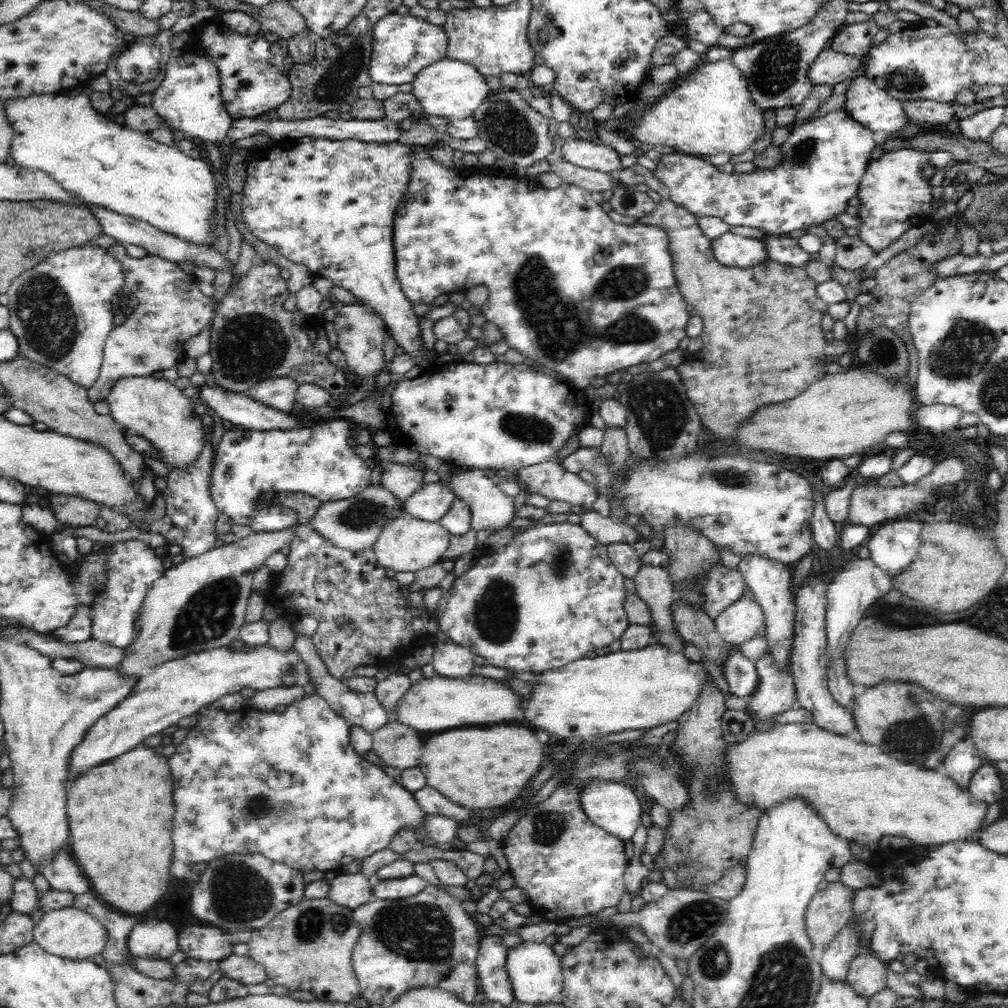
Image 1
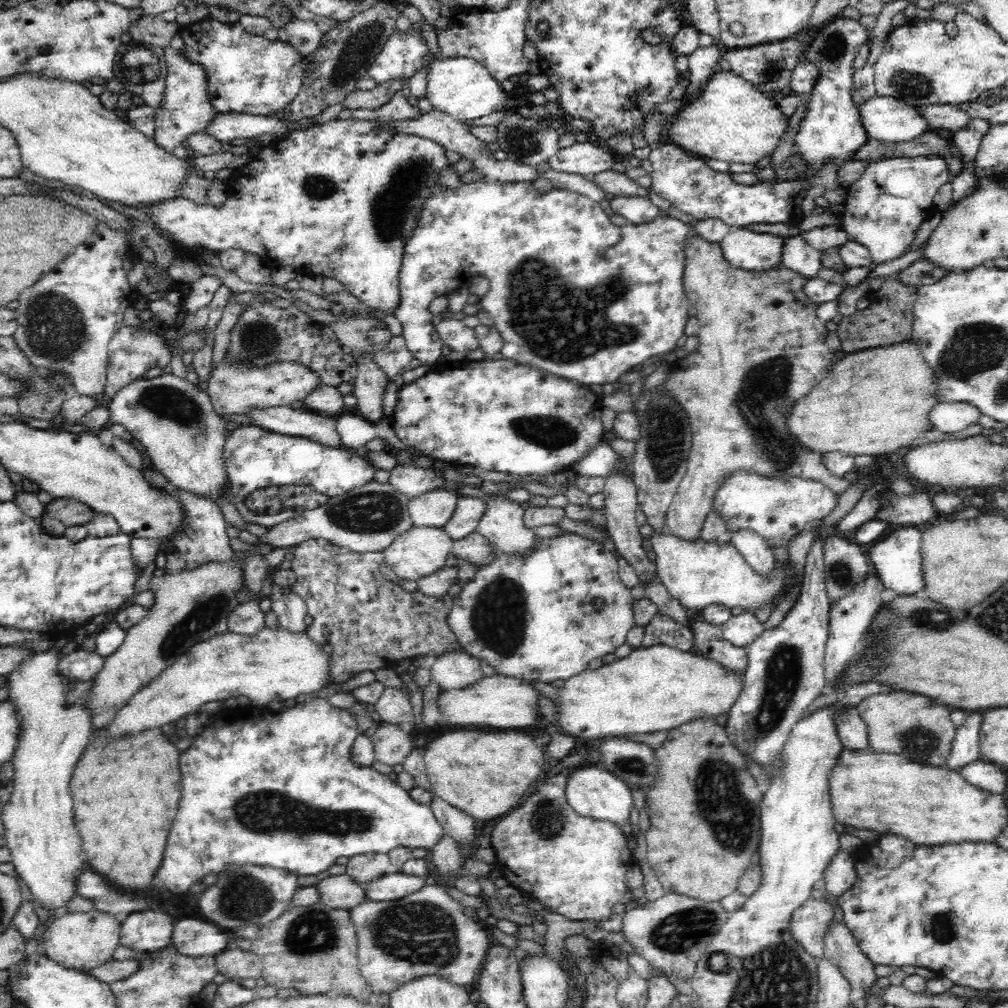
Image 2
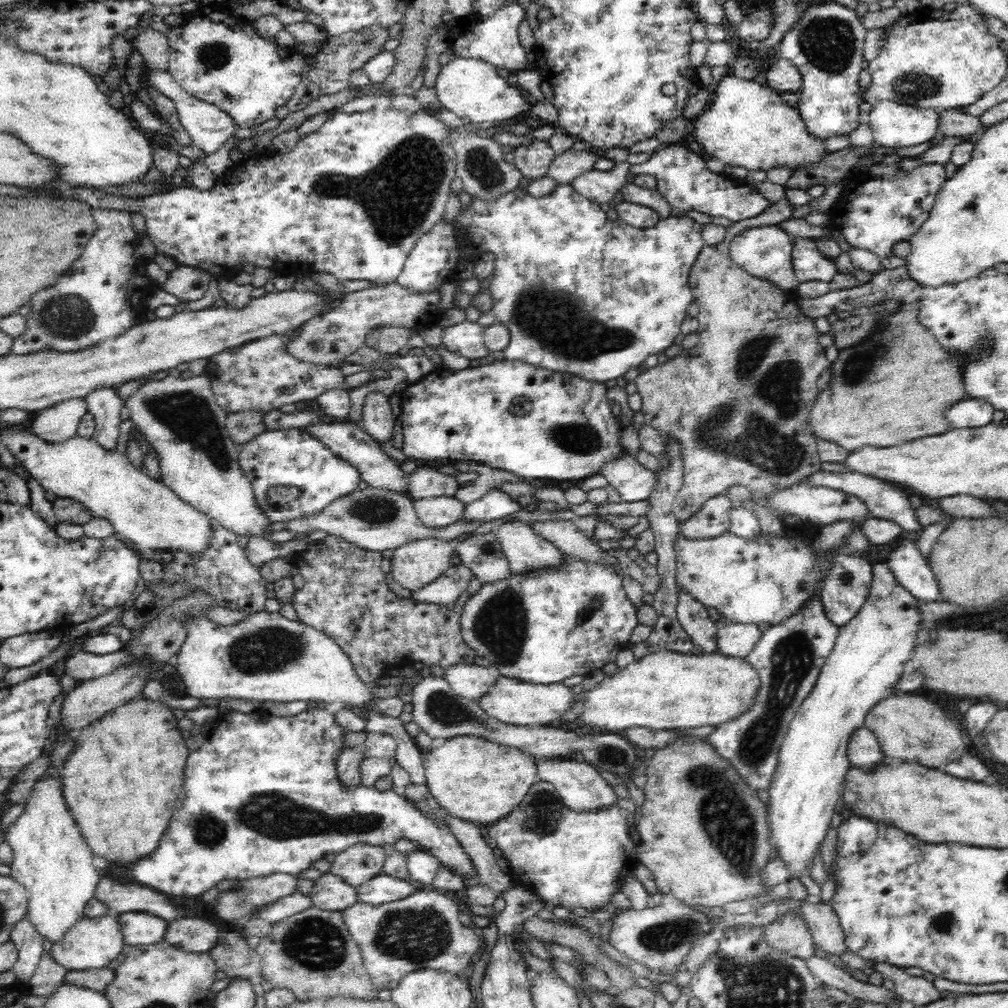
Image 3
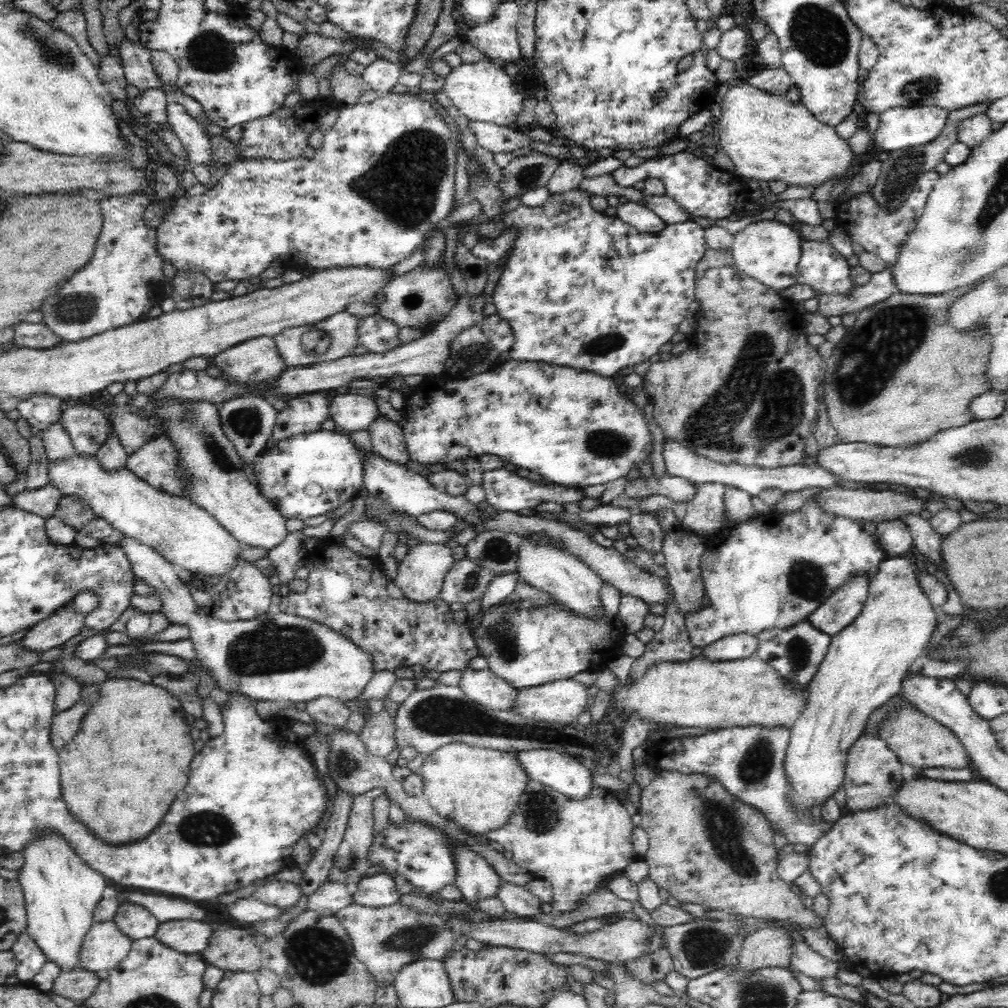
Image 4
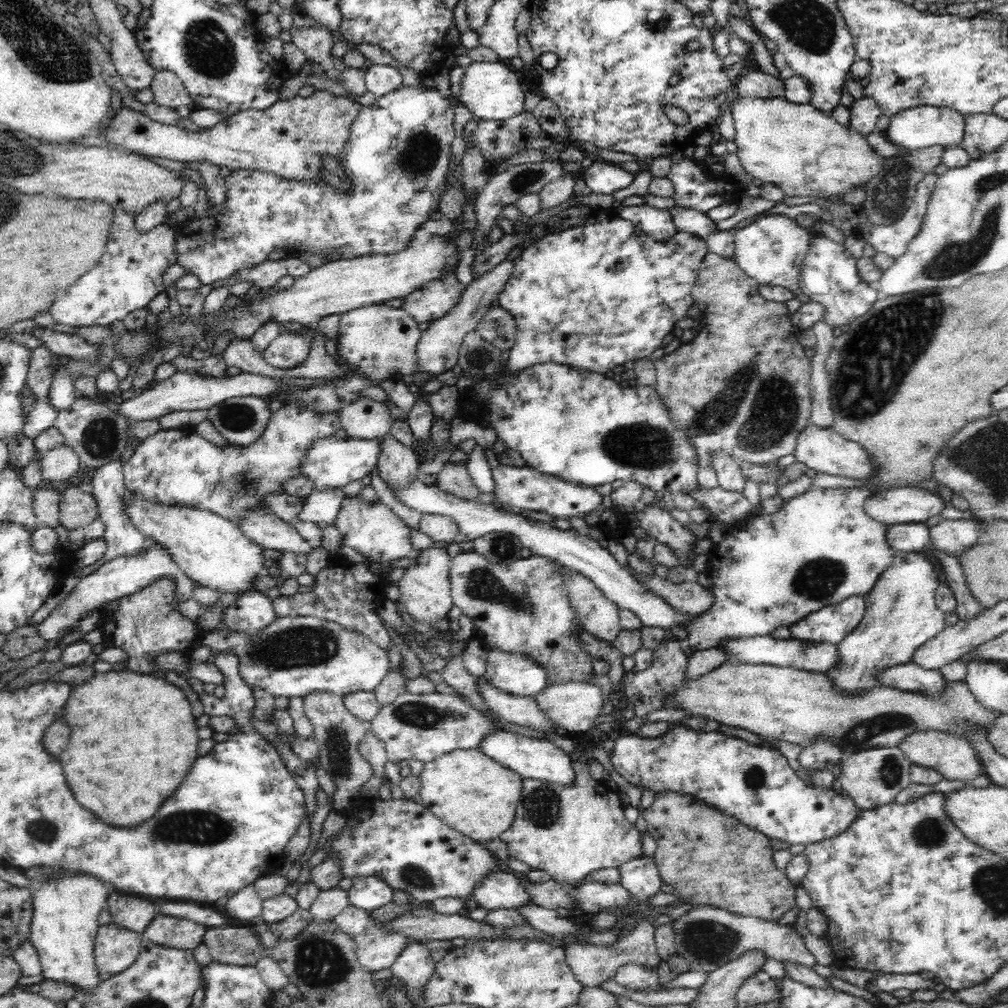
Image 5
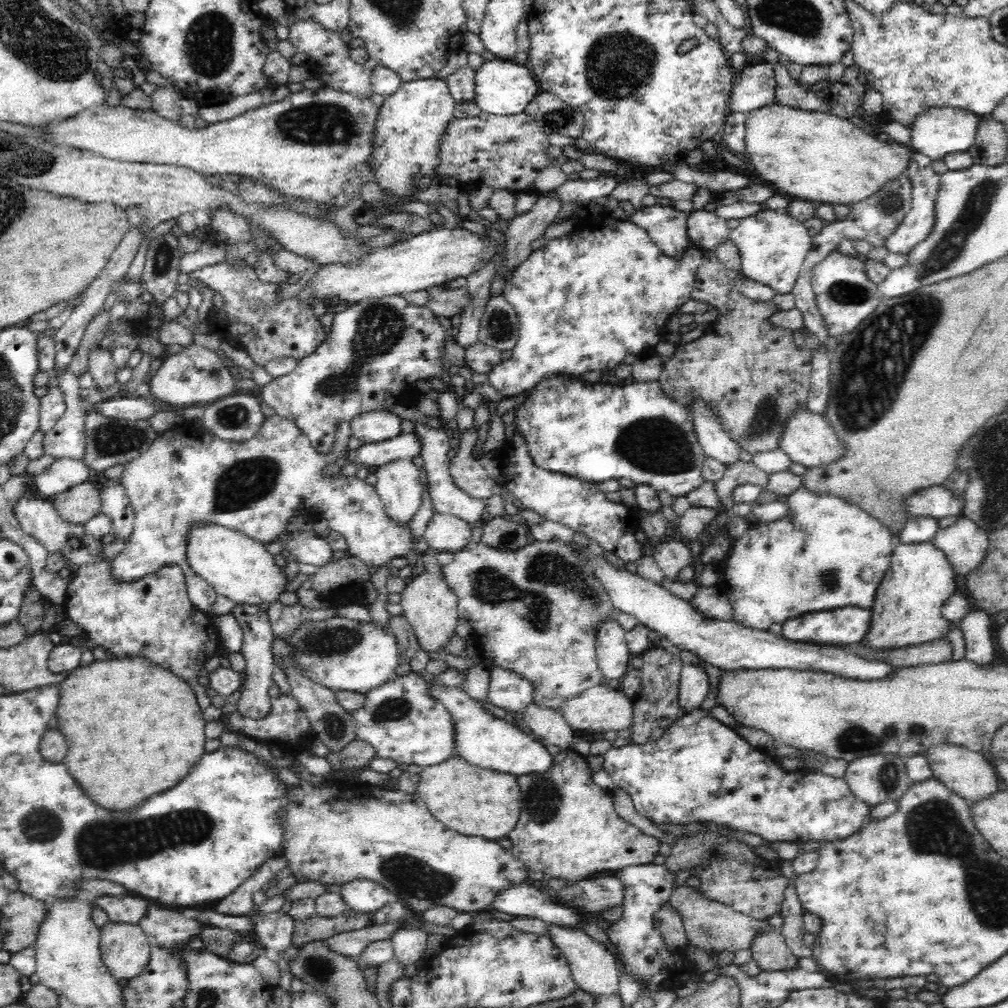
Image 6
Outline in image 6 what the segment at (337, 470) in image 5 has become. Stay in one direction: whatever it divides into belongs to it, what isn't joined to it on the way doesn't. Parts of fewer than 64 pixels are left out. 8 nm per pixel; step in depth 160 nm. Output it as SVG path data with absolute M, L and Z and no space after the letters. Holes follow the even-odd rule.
M400 433L384 442L368 442L355 450L348 450L344 459L354 463L357 468L382 467L386 462L400 458L414 460L414 456L421 455L420 450L422 441L416 433Z

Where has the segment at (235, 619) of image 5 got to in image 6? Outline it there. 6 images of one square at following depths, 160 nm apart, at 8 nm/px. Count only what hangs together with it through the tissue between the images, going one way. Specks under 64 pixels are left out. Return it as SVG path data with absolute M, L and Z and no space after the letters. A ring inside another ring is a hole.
M257 604L236 605L232 614L238 619L238 623L244 631L241 653L246 660L245 681L237 703L237 713L248 718L264 718L270 712L271 707L268 688L274 683L272 672L274 672L277 665L274 662L271 644L276 634L271 629L267 608L264 606L258 606Z

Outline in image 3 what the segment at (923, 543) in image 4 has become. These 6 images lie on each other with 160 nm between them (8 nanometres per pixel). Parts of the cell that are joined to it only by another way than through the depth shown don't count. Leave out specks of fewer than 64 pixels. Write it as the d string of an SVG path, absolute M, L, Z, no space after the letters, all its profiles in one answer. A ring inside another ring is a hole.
M824 470L812 474L810 478L806 478L803 482L811 486L832 487L832 490L841 490L860 498L861 501L864 501L864 505L868 507L869 516L895 522L903 528L905 535L922 530L923 526L918 521L914 508L908 501L908 491L897 484L856 472L824 472Z

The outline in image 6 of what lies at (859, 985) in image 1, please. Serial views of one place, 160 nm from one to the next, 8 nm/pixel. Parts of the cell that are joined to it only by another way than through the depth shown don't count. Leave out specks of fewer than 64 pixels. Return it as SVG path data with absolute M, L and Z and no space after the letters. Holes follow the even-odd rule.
M706 828L700 834L684 834L680 838L680 844L672 846L672 854L664 862L670 872L694 868L694 876L702 880L698 888L704 897L752 918L768 920L773 914L780 912L789 880L784 880L781 874L774 874L768 864L762 864L766 864L766 860L758 858L748 844L714 832L706 832Z

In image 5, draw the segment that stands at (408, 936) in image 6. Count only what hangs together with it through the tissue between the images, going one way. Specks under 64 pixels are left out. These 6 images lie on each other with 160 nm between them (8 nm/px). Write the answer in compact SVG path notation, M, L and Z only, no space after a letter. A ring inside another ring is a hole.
M408 941L404 952L391 966L392 974L403 982L407 998L413 1006L423 1001L424 985L435 972L435 964L425 944L420 941Z

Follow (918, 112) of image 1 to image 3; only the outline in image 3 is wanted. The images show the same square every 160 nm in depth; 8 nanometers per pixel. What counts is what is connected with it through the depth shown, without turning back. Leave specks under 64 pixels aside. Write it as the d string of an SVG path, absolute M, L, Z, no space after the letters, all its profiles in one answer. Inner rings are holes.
M962 109L938 110L938 133L946 137L977 137L983 129L980 117L966 114Z

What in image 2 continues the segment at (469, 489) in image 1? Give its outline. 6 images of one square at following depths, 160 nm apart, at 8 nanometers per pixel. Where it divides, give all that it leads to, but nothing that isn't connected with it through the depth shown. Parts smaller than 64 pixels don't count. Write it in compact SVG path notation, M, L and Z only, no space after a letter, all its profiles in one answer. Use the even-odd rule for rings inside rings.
M491 494L489 497L486 497L484 512L482 512L476 531L495 546L499 554L524 554L526 550L532 550L532 546L536 546L539 538L536 537L533 529L528 529L524 525L523 516L525 509L522 507L522 504L508 499L506 494L505 498L498 497L497 499L494 499L492 495L498 494Z

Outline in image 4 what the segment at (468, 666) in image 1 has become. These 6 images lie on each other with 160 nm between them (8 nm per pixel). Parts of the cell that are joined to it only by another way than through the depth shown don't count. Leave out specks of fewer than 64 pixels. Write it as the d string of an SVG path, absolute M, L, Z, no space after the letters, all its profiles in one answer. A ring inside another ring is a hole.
M490 669L463 670L458 685L468 698L482 706L496 710L512 711L516 690L509 682L496 676Z

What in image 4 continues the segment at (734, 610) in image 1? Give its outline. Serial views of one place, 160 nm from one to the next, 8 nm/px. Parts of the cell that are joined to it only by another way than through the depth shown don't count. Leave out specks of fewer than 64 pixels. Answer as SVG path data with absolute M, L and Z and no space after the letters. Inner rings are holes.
M734 633L705 646L701 656L716 661L740 660L754 656L758 643L754 634Z

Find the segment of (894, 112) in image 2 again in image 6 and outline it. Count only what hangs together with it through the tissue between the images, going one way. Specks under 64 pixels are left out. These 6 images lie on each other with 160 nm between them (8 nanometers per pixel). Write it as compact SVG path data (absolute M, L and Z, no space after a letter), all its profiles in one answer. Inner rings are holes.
M934 107L916 114L916 118L909 124L912 140L908 146L922 154L929 156L931 160L943 159L946 154L952 152L967 151L977 136L978 124L981 116L970 113L966 109L952 107Z

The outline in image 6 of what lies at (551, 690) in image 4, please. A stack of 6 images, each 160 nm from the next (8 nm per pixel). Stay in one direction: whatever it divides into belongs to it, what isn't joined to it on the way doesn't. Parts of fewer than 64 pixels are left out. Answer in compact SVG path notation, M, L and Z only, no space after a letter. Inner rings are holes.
M602 684L581 691L580 694L566 698L557 707L558 712L577 733L608 732L608 730L624 730L632 724L632 698L628 698L621 688L611 689Z

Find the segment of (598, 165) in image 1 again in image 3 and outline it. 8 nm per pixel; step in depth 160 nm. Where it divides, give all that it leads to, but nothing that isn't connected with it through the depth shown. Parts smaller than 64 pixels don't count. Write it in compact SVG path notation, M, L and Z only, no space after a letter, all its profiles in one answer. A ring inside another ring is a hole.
M587 147L581 151L571 148L555 156L549 166L547 176L555 180L558 185L570 184L574 178L594 169L597 158L592 148Z

